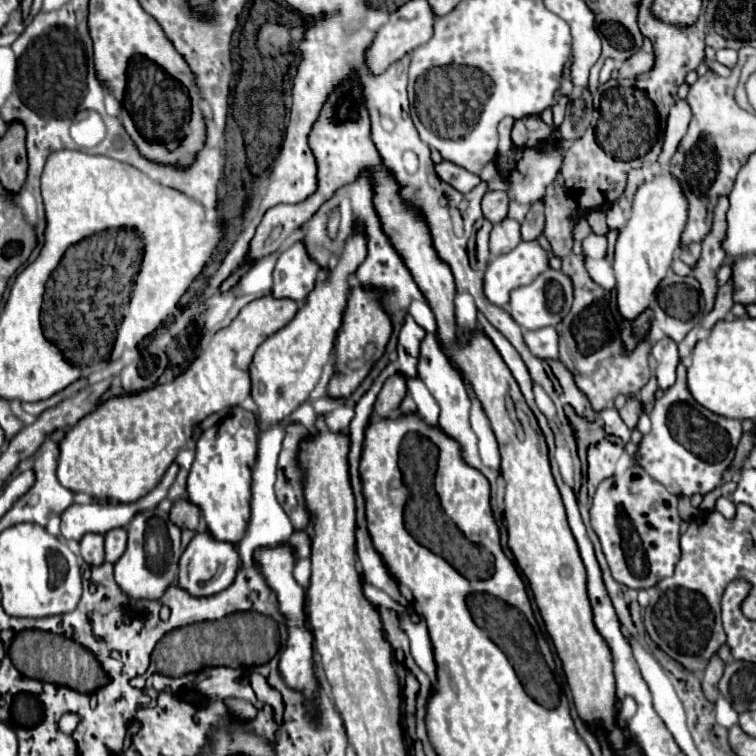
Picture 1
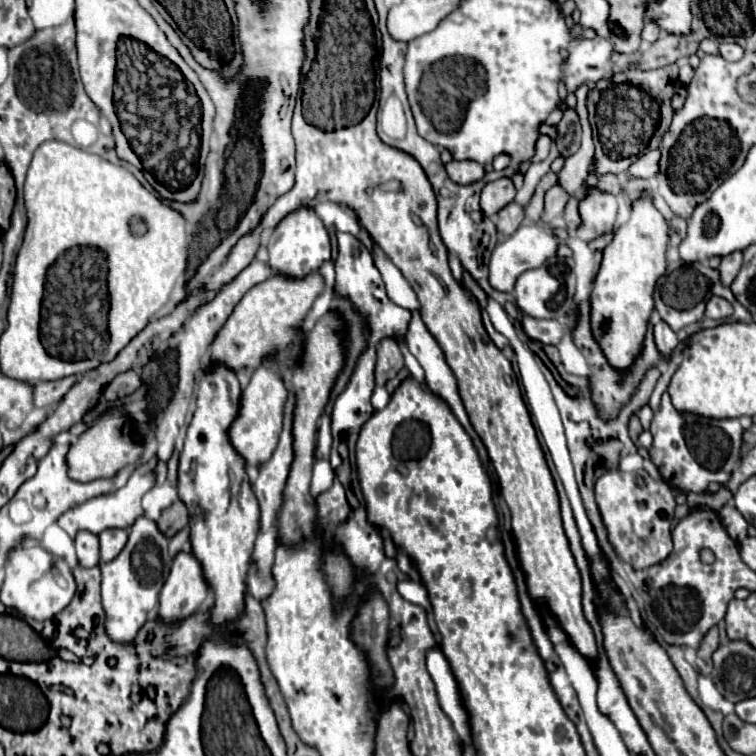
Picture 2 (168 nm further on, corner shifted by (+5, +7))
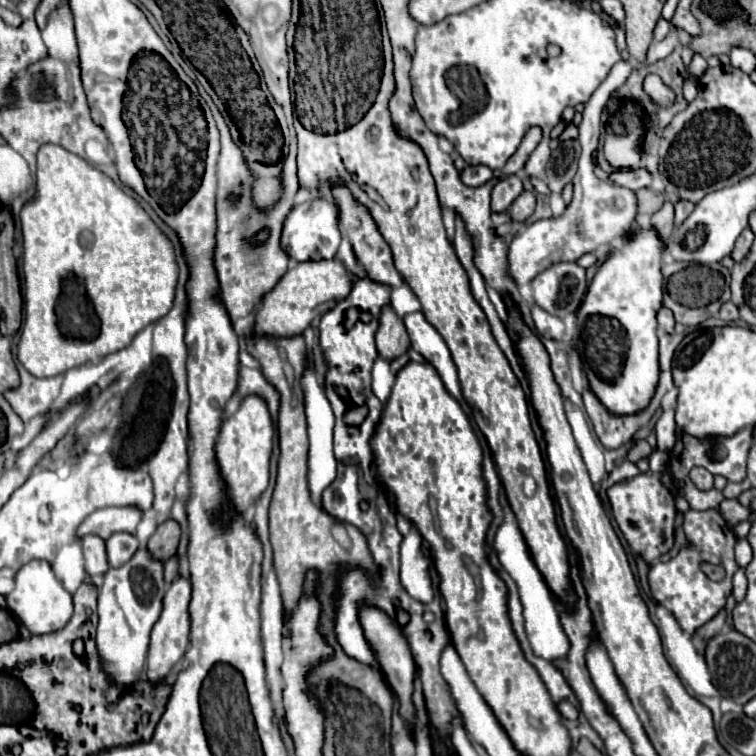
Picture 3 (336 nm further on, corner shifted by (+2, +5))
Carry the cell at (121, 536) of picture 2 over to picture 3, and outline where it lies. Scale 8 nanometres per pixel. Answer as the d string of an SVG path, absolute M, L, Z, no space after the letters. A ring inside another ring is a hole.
M114 533L106 541L106 549L110 567L118 567L130 561L130 557L140 549L140 541L132 533Z

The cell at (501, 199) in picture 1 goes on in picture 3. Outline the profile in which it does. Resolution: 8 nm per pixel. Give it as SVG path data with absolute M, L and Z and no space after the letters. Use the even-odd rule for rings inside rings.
M508 175L500 179L492 191L492 209L496 213L504 213L510 209L514 199L522 193L522 181L518 175Z

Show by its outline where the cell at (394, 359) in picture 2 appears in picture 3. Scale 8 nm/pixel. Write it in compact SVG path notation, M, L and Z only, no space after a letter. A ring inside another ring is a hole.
M384 305L378 317L376 347L384 359L394 359L410 349L410 339L404 327L404 321L396 315L392 305Z

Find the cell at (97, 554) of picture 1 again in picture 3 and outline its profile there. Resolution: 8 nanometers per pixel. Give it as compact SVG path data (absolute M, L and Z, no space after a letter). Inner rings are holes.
M86 535L82 539L82 547L84 547L84 561L86 561L86 573L88 575L104 575L106 569L110 569L108 559L106 559L106 547L104 547L104 539L94 537L94 535Z

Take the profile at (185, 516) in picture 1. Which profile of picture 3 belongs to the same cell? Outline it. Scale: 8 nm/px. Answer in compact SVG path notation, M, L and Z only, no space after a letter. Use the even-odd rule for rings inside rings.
M168 519L162 525L158 525L156 533L148 539L146 549L150 551L150 555L154 559L164 563L172 555L176 555L178 539L180 539L180 525L176 521L172 521L172 519Z

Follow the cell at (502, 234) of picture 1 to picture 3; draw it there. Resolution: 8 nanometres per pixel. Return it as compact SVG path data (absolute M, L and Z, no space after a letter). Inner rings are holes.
M524 191L514 201L514 205L510 207L508 213L510 213L512 221L526 221L534 213L534 207L536 207L536 195L532 191Z

